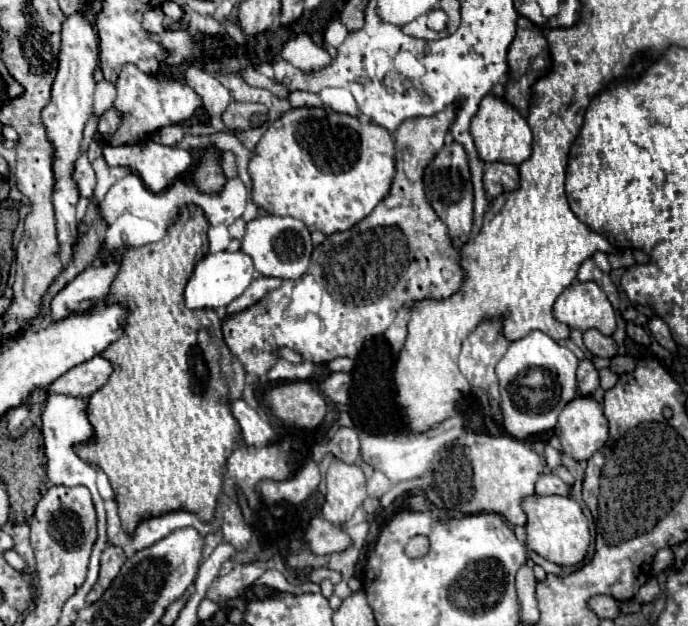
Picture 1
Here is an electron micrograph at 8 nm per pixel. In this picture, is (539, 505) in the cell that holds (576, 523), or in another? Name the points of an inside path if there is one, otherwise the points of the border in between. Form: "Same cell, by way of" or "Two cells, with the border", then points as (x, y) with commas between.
Same cell, by way of (567, 529)

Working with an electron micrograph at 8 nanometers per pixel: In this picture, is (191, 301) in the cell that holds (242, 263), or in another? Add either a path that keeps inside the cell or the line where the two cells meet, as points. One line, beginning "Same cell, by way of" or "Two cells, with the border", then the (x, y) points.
Same cell, by way of (210, 280), (204, 293)

